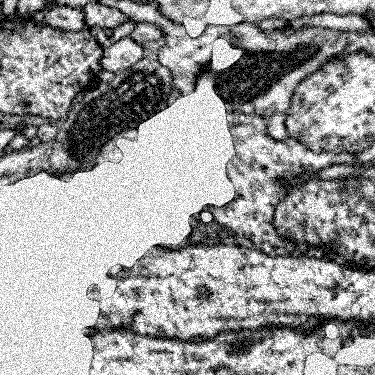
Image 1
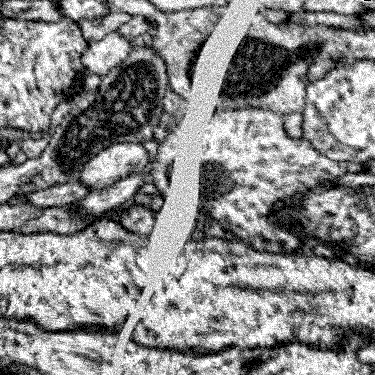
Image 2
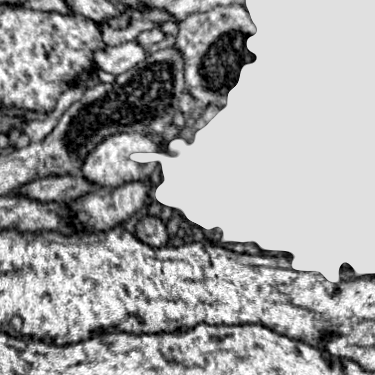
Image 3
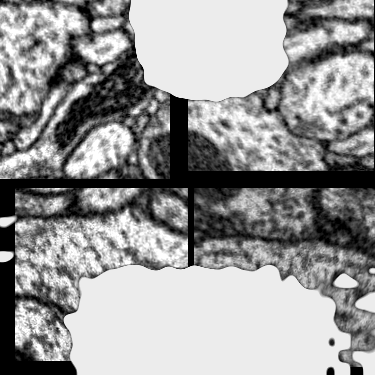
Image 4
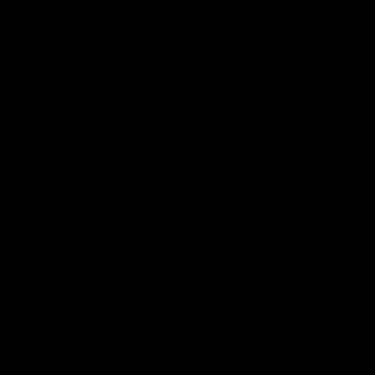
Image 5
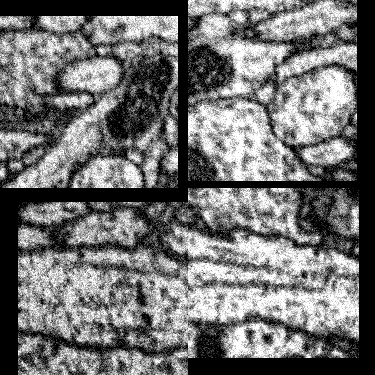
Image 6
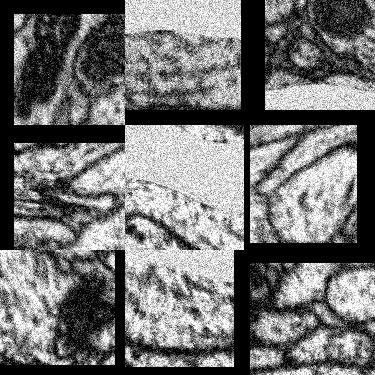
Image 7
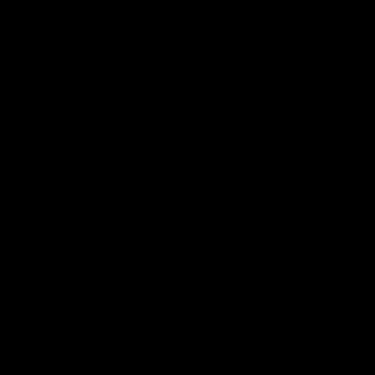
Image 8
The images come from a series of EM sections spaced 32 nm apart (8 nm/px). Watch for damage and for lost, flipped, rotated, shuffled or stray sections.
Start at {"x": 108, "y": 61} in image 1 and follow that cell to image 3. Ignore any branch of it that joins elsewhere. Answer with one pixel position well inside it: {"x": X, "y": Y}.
{"x": 115, "y": 61}

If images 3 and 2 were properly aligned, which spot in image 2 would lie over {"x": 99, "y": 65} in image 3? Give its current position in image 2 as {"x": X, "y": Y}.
{"x": 83, "y": 68}

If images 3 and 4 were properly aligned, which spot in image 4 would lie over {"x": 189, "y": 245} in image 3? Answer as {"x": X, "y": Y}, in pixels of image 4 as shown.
{"x": 219, "y": 238}

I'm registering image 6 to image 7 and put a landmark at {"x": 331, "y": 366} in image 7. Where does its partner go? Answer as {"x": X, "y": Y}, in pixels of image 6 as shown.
{"x": 99, "y": 251}

